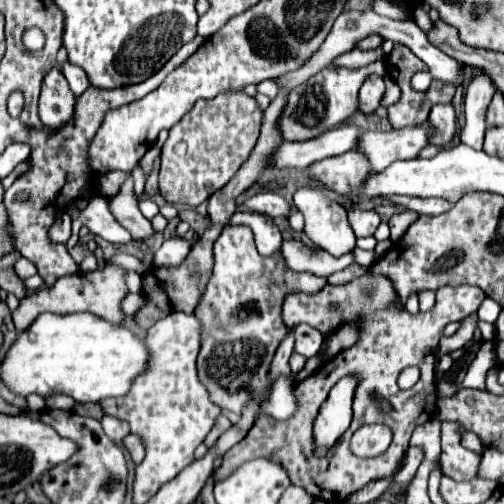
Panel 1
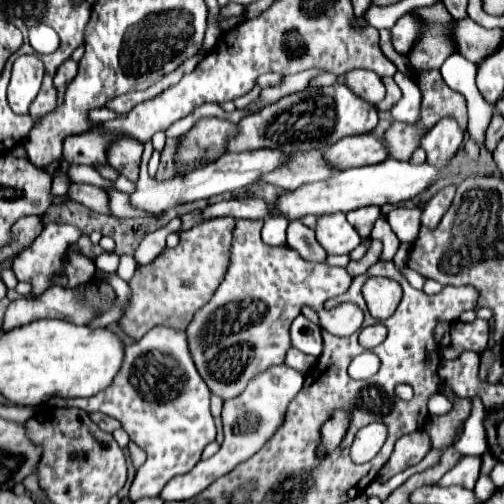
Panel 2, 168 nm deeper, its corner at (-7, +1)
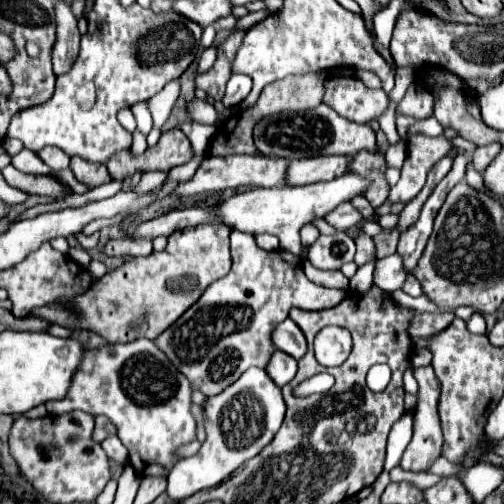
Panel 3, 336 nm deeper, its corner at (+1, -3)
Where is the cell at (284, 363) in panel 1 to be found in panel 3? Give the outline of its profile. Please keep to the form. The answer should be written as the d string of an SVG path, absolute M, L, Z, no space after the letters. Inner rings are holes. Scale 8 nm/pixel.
M248 368L232 386L228 386L218 396L206 400L204 408L204 426L206 426L206 442L200 448L200 454L192 458L184 458L178 462L168 474L166 494L172 500L184 500L200 490L214 488L224 482L236 468L240 468L246 460L254 458L268 442L272 442L274 434L282 426L286 402L282 398L282 390L272 382L266 370ZM222 422L234 422L234 436L226 434Z

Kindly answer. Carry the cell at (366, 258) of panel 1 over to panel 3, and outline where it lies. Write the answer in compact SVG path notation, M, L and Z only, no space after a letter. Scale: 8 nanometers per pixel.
M344 174L330 182L316 182L306 186L280 186L280 188L254 188L248 192L240 192L228 200L224 200L218 208L218 218L248 234L274 234L280 240L280 248L298 257L302 254L300 232L304 224L312 222L314 218L324 218L336 206L344 202L352 202L356 196L364 196L370 188L370 180L360 174Z

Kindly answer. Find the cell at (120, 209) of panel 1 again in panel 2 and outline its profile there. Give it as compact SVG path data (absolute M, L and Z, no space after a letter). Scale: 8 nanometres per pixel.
M70 184L68 186L68 194L70 200L94 210L94 212L102 212L102 214L110 214L110 206L108 206L108 198L106 192L98 186L88 186L88 184Z

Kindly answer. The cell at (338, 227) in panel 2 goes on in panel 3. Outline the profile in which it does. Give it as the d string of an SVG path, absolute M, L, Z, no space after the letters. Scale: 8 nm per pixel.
M346 232L320 236L308 248L308 260L320 270L338 270L344 262L354 258L354 240Z

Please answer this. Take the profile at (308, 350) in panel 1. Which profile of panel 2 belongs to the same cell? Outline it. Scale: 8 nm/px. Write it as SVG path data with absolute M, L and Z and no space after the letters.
M302 314L292 322L290 338L292 338L292 346L298 348L300 352L316 356L316 358L320 356L320 350L322 350L320 328L312 324L308 318L304 318Z

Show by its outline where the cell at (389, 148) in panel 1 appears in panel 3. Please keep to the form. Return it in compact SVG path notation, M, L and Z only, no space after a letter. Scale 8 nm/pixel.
M342 154L342 156L316 156L316 158L292 160L288 168L288 184L302 186L338 178L350 170L352 158L354 158L352 154Z

